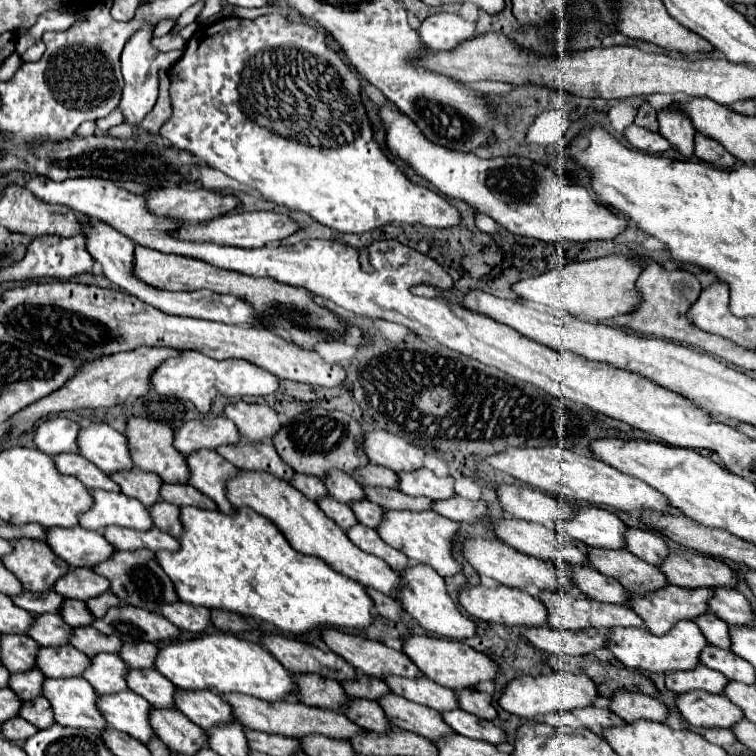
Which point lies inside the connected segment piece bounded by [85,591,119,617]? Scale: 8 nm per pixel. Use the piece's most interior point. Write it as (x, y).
(98, 606)

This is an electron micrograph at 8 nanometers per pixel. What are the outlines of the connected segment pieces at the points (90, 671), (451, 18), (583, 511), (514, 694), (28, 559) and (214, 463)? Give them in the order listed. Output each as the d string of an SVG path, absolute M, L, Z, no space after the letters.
M99 653L95 655L95 659L91 659L91 665L83 673L83 677L97 693L119 693L127 689L127 669L129 667L123 661L119 661L117 655Z
M437 13L427 17L419 27L419 37L429 49L451 51L459 47L465 39L477 37L475 23L465 21L455 13Z
M577 507L575 517L571 521L559 521L559 529L563 529L569 537L583 541L587 547L601 549L623 549L625 547L625 531L627 525L611 511L601 507Z
M553 671L553 673L537 675L537 677L523 675L523 677L509 681L497 703L501 705L501 709L505 709L513 715L519 715L525 719L537 719L551 711L571 711L577 707L589 707L589 705L593 705L595 697L597 697L597 689L585 673Z
M21 539L13 543L13 551L1 557L1 563L21 581L25 591L43 593L67 573L67 563L59 559L45 541Z
M209 449L185 455L185 461L189 467L189 483L207 497L211 497L223 513L231 513L233 507L225 497L223 479L231 477L239 469L231 465L227 459L223 459L217 451Z

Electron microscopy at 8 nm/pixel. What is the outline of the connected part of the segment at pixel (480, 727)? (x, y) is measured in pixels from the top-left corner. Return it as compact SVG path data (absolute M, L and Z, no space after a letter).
M463 709L443 711L441 717L455 733L465 735L469 739L481 739L481 741L487 741L487 743L493 743L493 745L505 741L505 733L493 721L479 719L479 717L467 713Z

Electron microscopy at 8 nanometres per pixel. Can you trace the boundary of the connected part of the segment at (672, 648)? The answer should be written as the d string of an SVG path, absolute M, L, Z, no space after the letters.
M677 621L671 633L661 637L651 635L647 629L631 629L631 627L615 627L607 629L607 649L625 665L651 673L667 673L667 671L687 671L699 663L699 653L707 645L701 629L691 621Z

